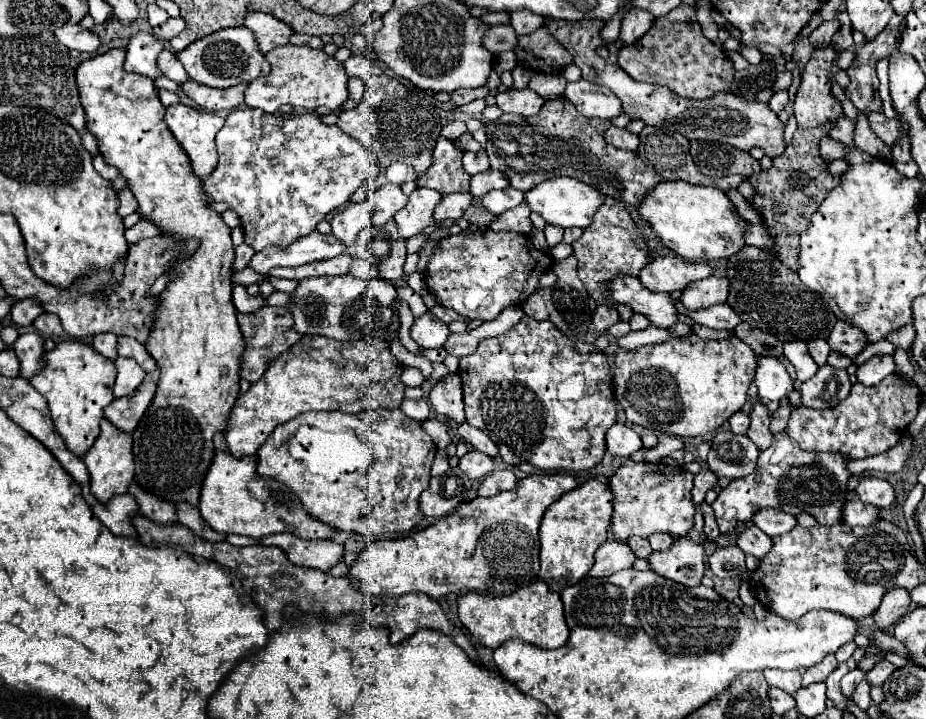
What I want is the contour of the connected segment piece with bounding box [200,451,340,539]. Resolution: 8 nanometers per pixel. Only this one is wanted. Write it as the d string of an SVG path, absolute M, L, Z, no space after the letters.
M216 451L212 469L204 479L204 493L200 495L202 519L220 533L236 533L248 537L266 537L272 533L292 533L300 539L334 539L340 531L316 517L312 517L298 495L284 483L256 473L256 457L236 459L230 453Z

